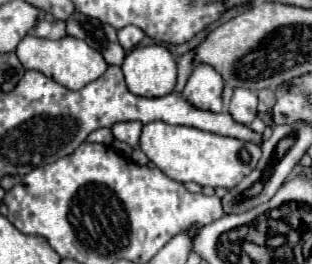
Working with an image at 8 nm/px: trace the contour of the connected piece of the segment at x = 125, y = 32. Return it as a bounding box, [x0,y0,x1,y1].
[117,26,145,50]

